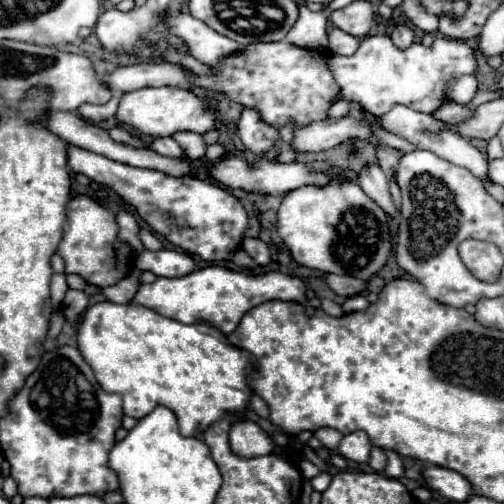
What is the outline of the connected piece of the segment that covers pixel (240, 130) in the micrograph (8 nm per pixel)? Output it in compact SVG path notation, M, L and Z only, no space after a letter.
M245 108L237 122L237 134L247 150L251 150L255 154L263 154L279 138L279 128L275 128L273 124L267 124L261 118L259 110Z

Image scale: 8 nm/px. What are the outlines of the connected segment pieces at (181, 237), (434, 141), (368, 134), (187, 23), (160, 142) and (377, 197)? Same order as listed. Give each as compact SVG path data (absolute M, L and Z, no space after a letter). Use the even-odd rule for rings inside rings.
M71 144L67 146L67 164L73 168L73 172L111 186L155 232L165 236L171 244L191 254L199 254L207 262L227 260L239 246L247 228L247 212L241 202L217 184L191 176L171 178L163 172L133 168Z
M393 106L391 112L383 114L377 118L381 128L399 136L399 138L405 138L407 142L411 142L415 148L419 150L429 150L433 154L437 154L439 158L443 160L449 160L451 164L455 166L461 166L461 168L467 168L475 178L479 178L481 182L491 182L489 180L489 174L487 174L487 158L471 144L469 138L461 136L459 132L451 130L451 128L445 128L445 124L429 114L419 114L407 106Z
M344 116L339 120L327 118L327 120L297 126L293 132L291 148L295 152L321 152L321 150L329 150L337 144L343 144L351 138L375 140L367 122L357 122L349 116Z
M191 14L167 16L167 22L171 26L171 34L179 36L187 42L191 56L209 66L215 66L221 60L225 60L245 48L239 42L217 34L207 24L193 18Z
M155 138L155 142L151 144L151 148L153 148L157 154L163 154L163 156L171 156L171 158L183 156L181 146L179 146L173 138Z
M369 166L369 168L363 168L359 172L359 186L363 188L363 192L381 206L381 210L387 214L387 216L393 216L395 214L395 204L391 200L391 194L389 194L389 184L387 184L387 176L385 172L379 168L379 166Z

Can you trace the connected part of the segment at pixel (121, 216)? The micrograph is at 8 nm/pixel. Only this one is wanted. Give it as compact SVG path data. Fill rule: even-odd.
M129 210L117 212L117 224L119 224L119 238L127 244L131 244L133 252L139 254L143 250L143 244L139 240L139 222Z

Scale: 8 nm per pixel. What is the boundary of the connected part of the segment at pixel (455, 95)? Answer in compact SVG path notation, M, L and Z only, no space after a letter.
M463 76L449 84L449 100L457 104L469 104L477 92L475 76Z

